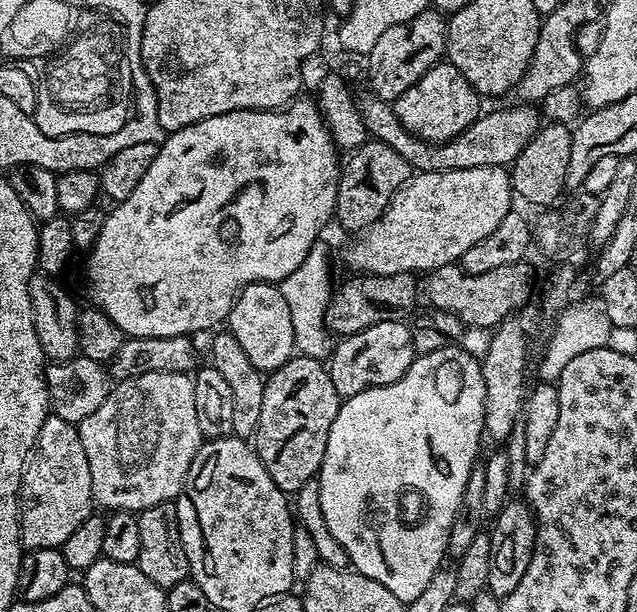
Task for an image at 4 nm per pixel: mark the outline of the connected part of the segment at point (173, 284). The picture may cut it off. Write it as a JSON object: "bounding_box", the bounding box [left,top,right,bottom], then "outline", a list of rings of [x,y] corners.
{"bounding_box":[89,97,339,339],"outline":[[[298,97],[284,109],[276,111],[232,111],[215,117],[207,117],[195,125],[166,134],[165,144],[157,149],[151,169],[143,173],[143,181],[135,185],[131,197],[120,200],[117,207],[108,212],[102,231],[93,243],[89,257],[89,287],[93,290],[96,306],[119,325],[127,337],[146,339],[147,337],[179,337],[180,335],[196,336],[196,331],[209,331],[220,328],[228,320],[233,300],[244,287],[252,283],[276,283],[295,273],[303,265],[303,257],[322,238],[321,230],[334,218],[337,210],[337,180],[339,178],[339,148],[333,141],[332,133],[321,113],[318,104],[312,98]]]}

